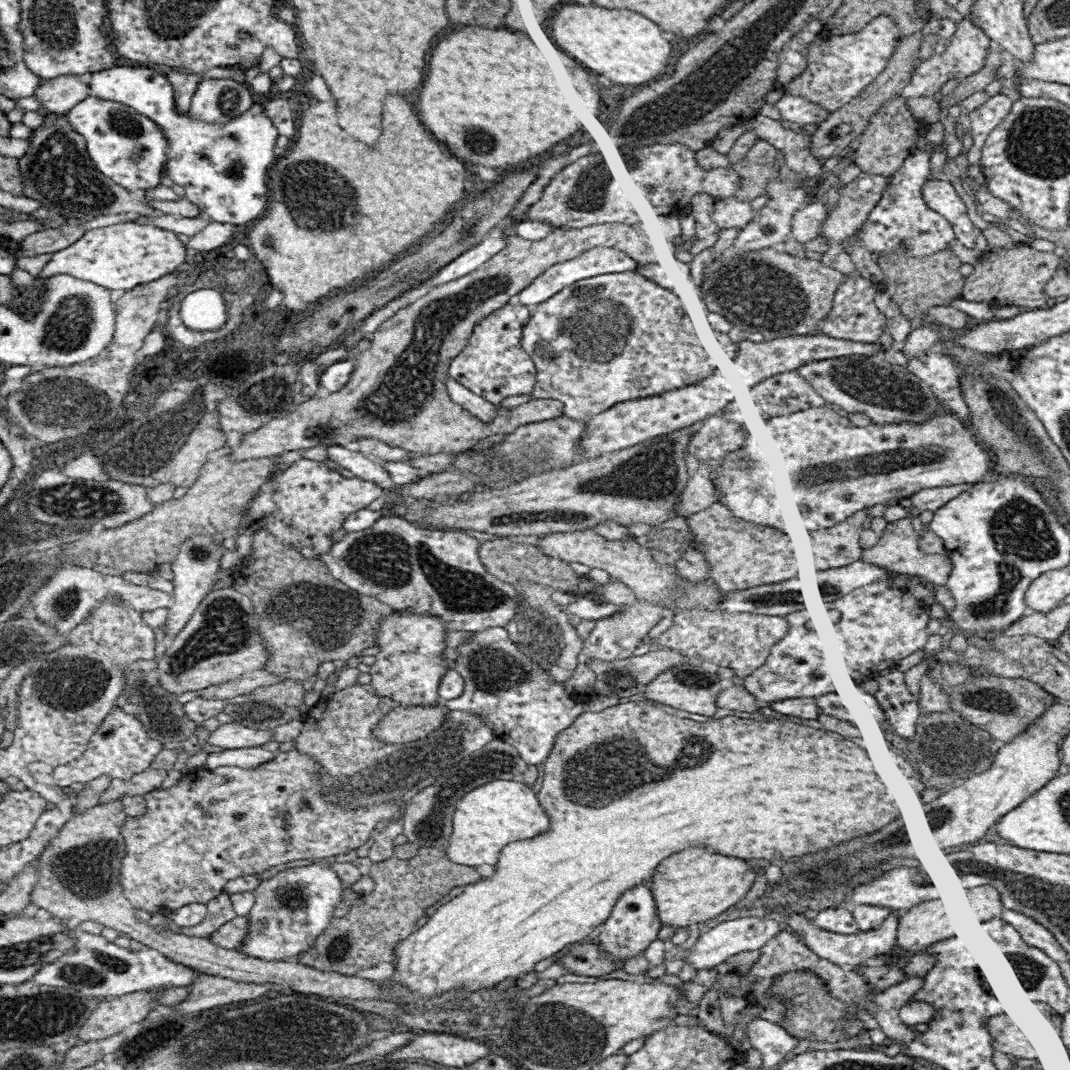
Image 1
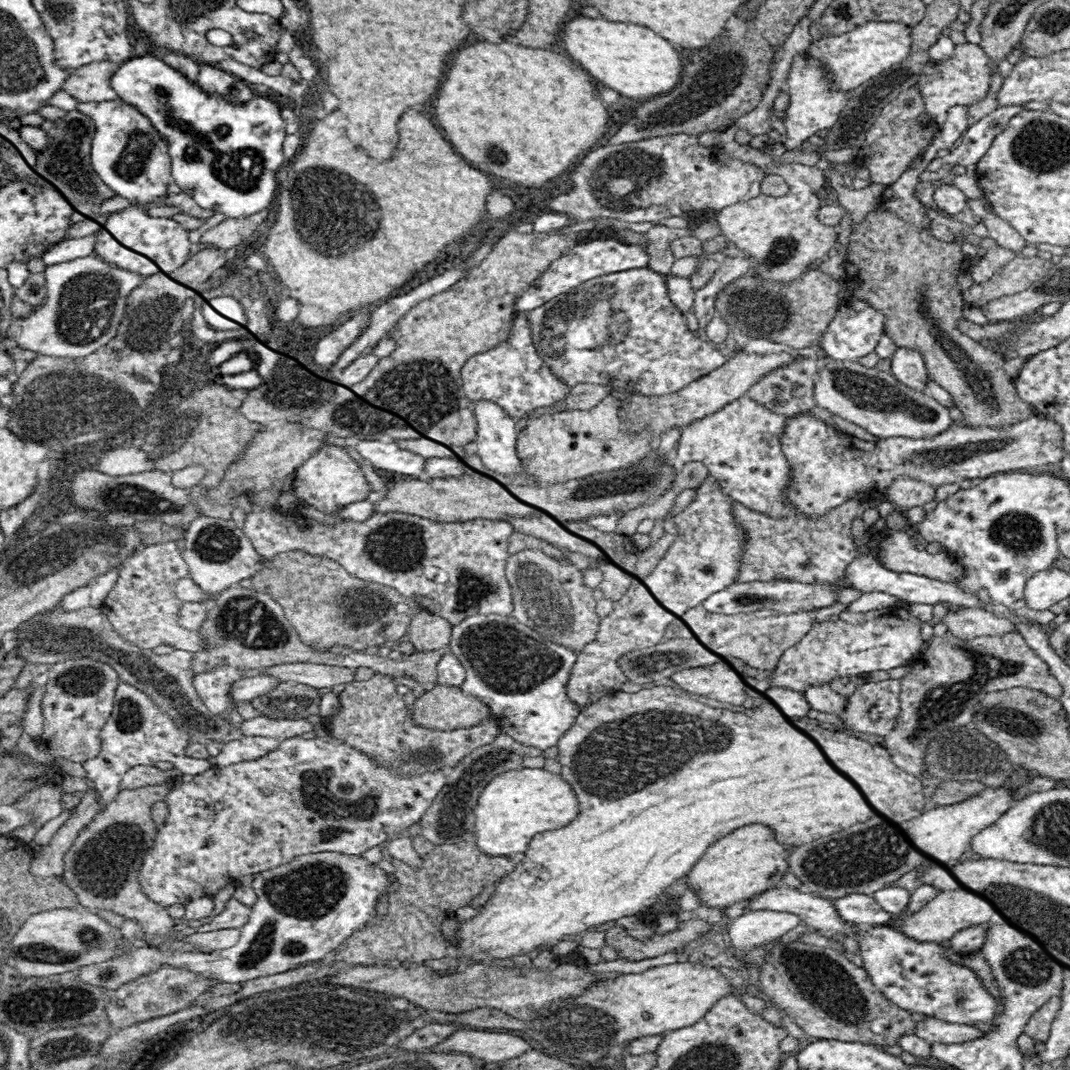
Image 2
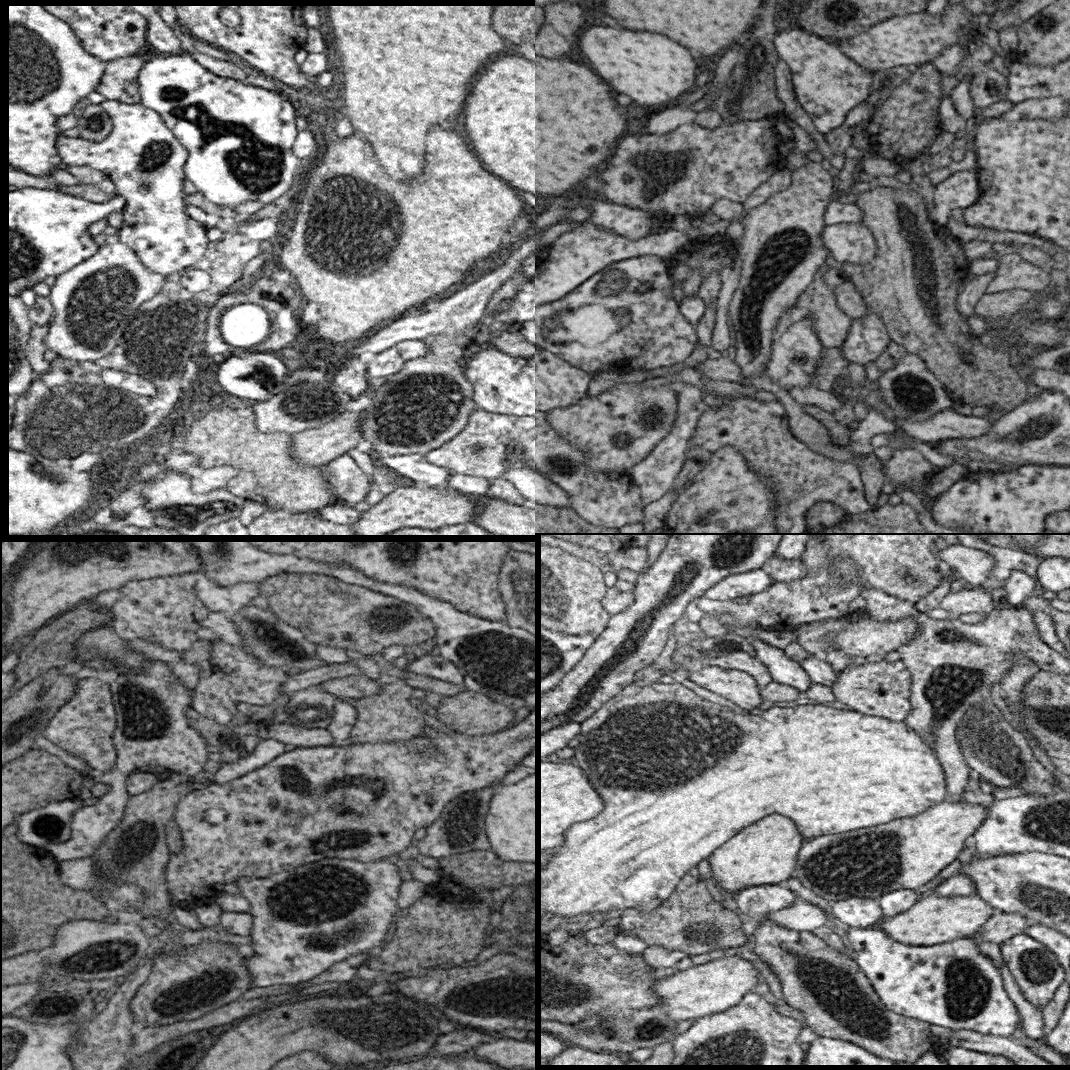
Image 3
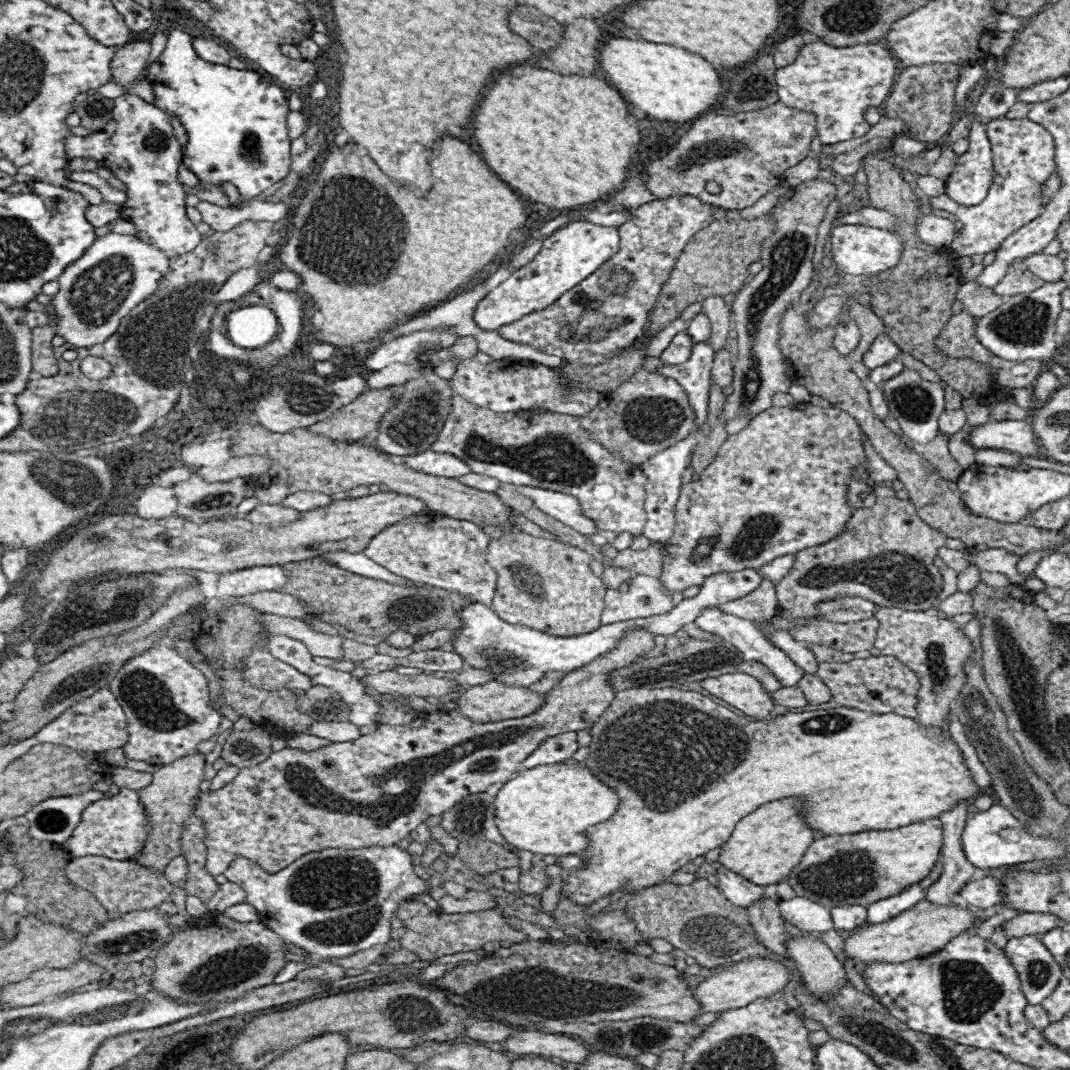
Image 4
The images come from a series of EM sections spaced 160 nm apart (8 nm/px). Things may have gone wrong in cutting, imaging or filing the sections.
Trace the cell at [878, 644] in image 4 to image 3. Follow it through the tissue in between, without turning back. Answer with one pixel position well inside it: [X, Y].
[952, 665]

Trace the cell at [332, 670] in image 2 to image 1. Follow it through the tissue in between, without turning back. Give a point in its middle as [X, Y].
[244, 685]

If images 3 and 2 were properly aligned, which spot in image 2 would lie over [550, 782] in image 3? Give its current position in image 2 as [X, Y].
[547, 783]

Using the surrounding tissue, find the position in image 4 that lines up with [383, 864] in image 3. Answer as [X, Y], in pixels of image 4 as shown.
[381, 858]

